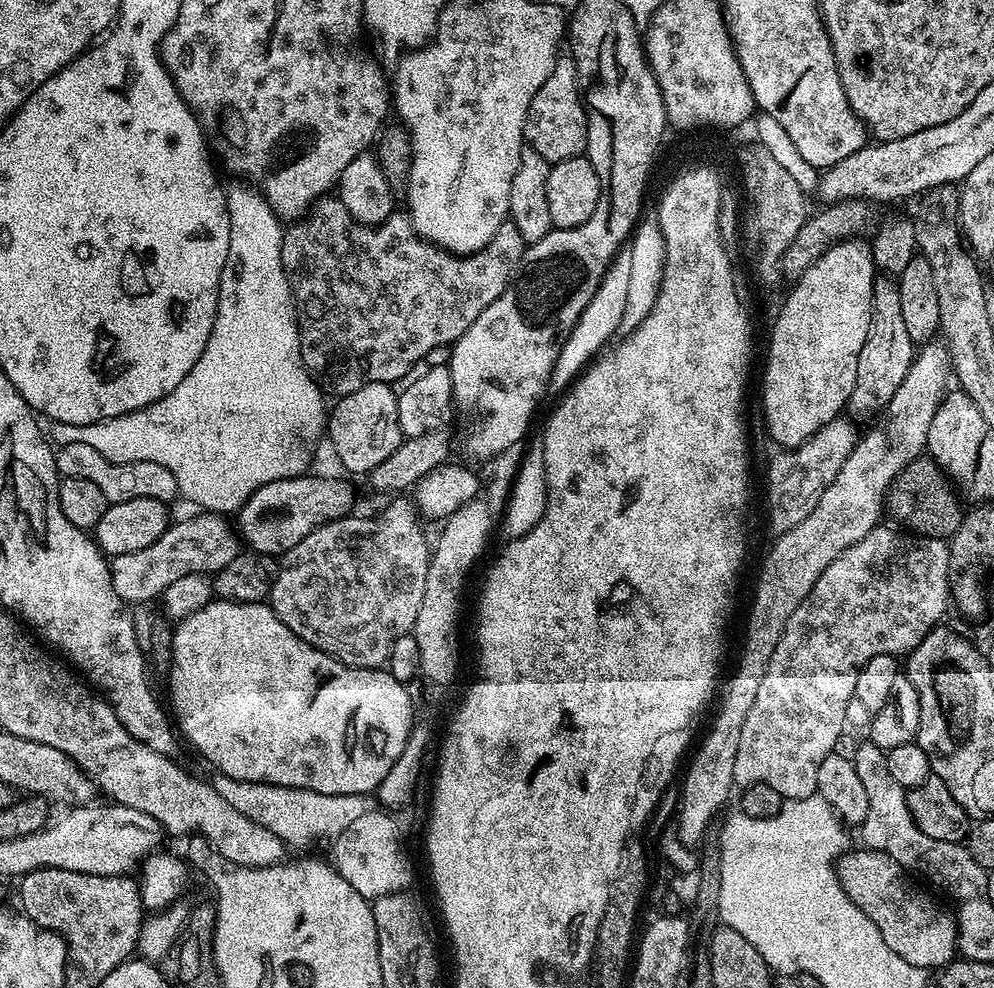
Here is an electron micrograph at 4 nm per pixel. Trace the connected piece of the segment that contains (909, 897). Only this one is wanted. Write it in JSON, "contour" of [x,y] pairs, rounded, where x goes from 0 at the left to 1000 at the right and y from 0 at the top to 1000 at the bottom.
{"contour":[[[868,856],[862,858],[862,862],[850,861],[842,869],[841,888],[855,913],[859,913],[859,917],[883,937],[887,953],[891,953],[903,970],[911,970],[911,974],[931,982],[945,982],[963,971],[964,935],[959,924],[957,927],[936,904],[929,903],[911,880],[899,872],[899,868]]]}

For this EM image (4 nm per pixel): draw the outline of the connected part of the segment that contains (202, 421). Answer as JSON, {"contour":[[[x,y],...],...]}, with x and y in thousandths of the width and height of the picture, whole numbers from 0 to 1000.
{"contour":[[[257,192],[249,193],[230,193],[228,195],[229,216],[231,217],[231,253],[227,257],[227,269],[223,269],[215,334],[211,334],[211,346],[207,346],[207,354],[203,354],[203,362],[199,362],[199,366],[195,366],[191,379],[187,379],[187,383],[183,383],[183,387],[179,387],[179,391],[175,391],[175,395],[171,395],[171,399],[167,399],[159,407],[146,413],[104,425],[102,429],[55,427],[51,430],[52,437],[50,433],[51,444],[57,450],[87,447],[87,451],[95,451],[95,455],[99,455],[99,460],[103,460],[103,464],[107,464],[111,468],[119,468],[120,470],[159,468],[159,472],[167,472],[167,476],[171,476],[171,480],[175,480],[177,497],[182,503],[186,502],[191,509],[198,510],[196,512],[198,515],[222,520],[240,519],[247,507],[256,500],[256,496],[260,496],[272,488],[287,486],[293,482],[307,481],[311,477],[310,469],[314,466],[314,456],[317,455],[322,441],[324,445],[328,437],[328,409],[326,413],[325,401],[327,398],[314,378],[307,372],[302,361],[302,330],[298,326],[298,305],[294,302],[294,287],[284,269],[284,253],[282,252],[286,244],[287,232],[284,230],[282,220],[266,203],[265,198]]]}

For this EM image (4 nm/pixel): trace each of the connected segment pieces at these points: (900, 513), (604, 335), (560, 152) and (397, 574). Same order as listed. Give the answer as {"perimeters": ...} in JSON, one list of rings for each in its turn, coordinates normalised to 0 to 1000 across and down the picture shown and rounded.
{"perimeters":[[[[933,460],[912,470],[897,485],[897,491],[891,499],[892,521],[897,521],[902,526],[902,531],[908,532],[914,539],[935,543],[941,547],[953,548],[962,539],[968,525],[966,510],[968,511],[967,503],[950,475],[945,474],[942,467]]],[[[629,249],[620,256],[616,267],[612,270],[602,294],[599,295],[598,302],[594,309],[586,316],[585,322],[574,335],[573,342],[568,346],[565,357],[561,360],[557,374],[554,377],[554,387],[551,394],[554,398],[566,398],[591,371],[591,368],[606,354],[612,342],[616,342],[626,323],[628,309],[630,307],[631,293],[633,290],[633,280],[635,278],[636,253]]],[[[564,56],[560,60],[557,71],[553,71],[553,79],[549,79],[545,87],[541,87],[541,95],[537,95],[537,103],[533,103],[527,120],[527,141],[530,149],[545,156],[545,160],[549,160],[552,167],[565,164],[569,160],[587,158],[592,153],[593,114],[586,100],[586,89],[584,93],[584,73],[578,65],[580,62],[572,57]]],[[[394,504],[390,511],[379,520],[374,522],[358,522],[337,526],[331,530],[325,530],[316,535],[300,553],[296,553],[291,559],[287,559],[281,568],[281,579],[278,587],[273,590],[272,613],[280,621],[300,646],[312,650],[320,658],[332,662],[340,670],[344,670],[349,676],[382,676],[389,669],[396,650],[400,650],[402,644],[409,644],[413,641],[416,630],[421,626],[421,616],[425,614],[425,601],[429,601],[429,581],[431,580],[431,564],[433,562],[433,547],[427,544],[423,535],[424,527],[421,525],[421,515],[413,505]]]]}

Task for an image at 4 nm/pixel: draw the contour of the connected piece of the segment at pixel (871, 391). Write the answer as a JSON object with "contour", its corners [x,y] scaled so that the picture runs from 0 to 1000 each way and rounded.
{"contour":[[[885,277],[877,284],[877,325],[871,346],[863,357],[863,379],[859,379],[859,395],[852,412],[861,417],[884,418],[899,403],[899,395],[907,391],[907,383],[915,374],[920,349],[907,323],[905,288],[896,278]]]}

